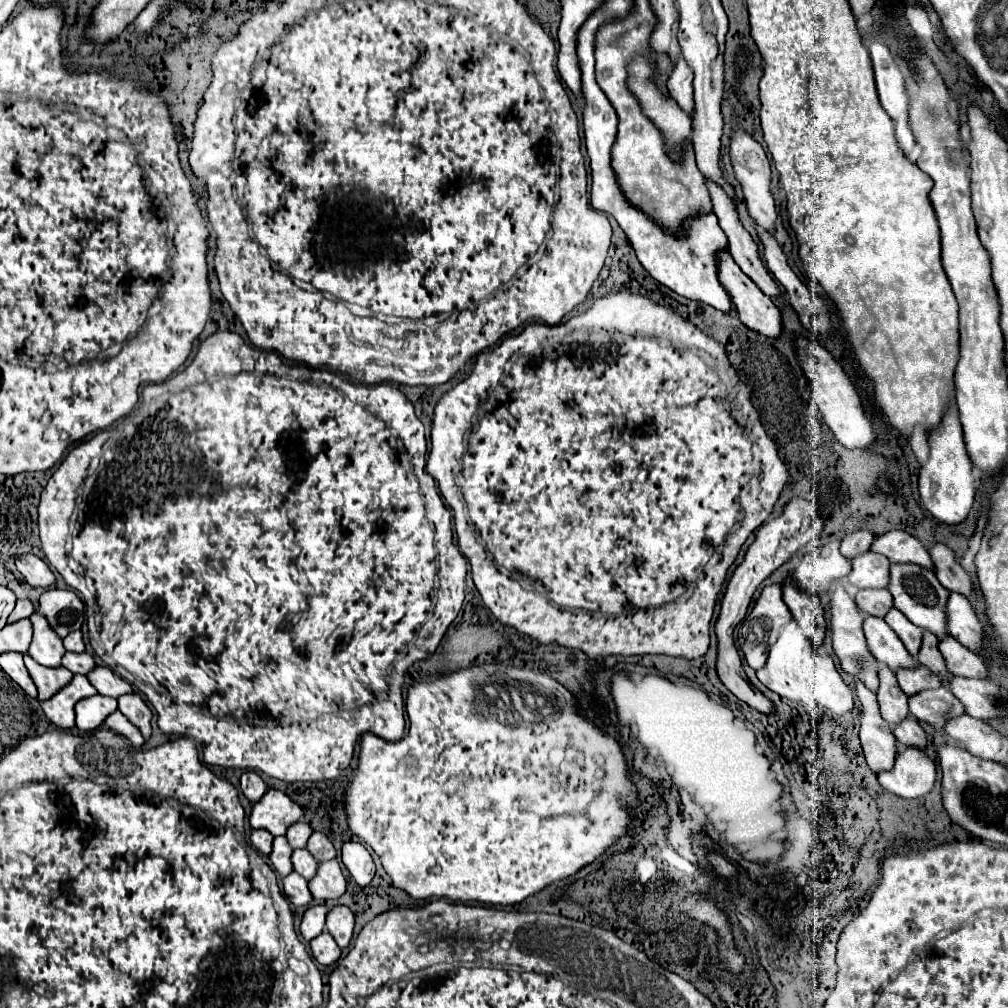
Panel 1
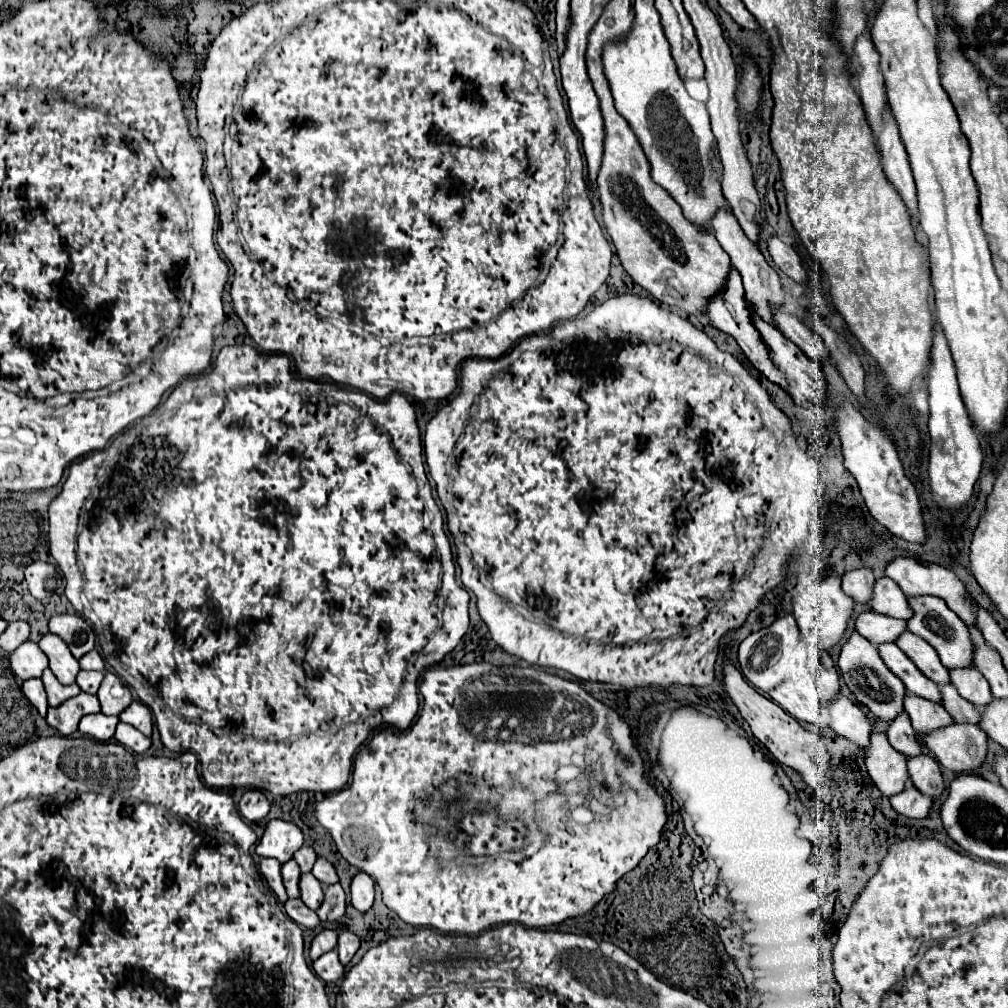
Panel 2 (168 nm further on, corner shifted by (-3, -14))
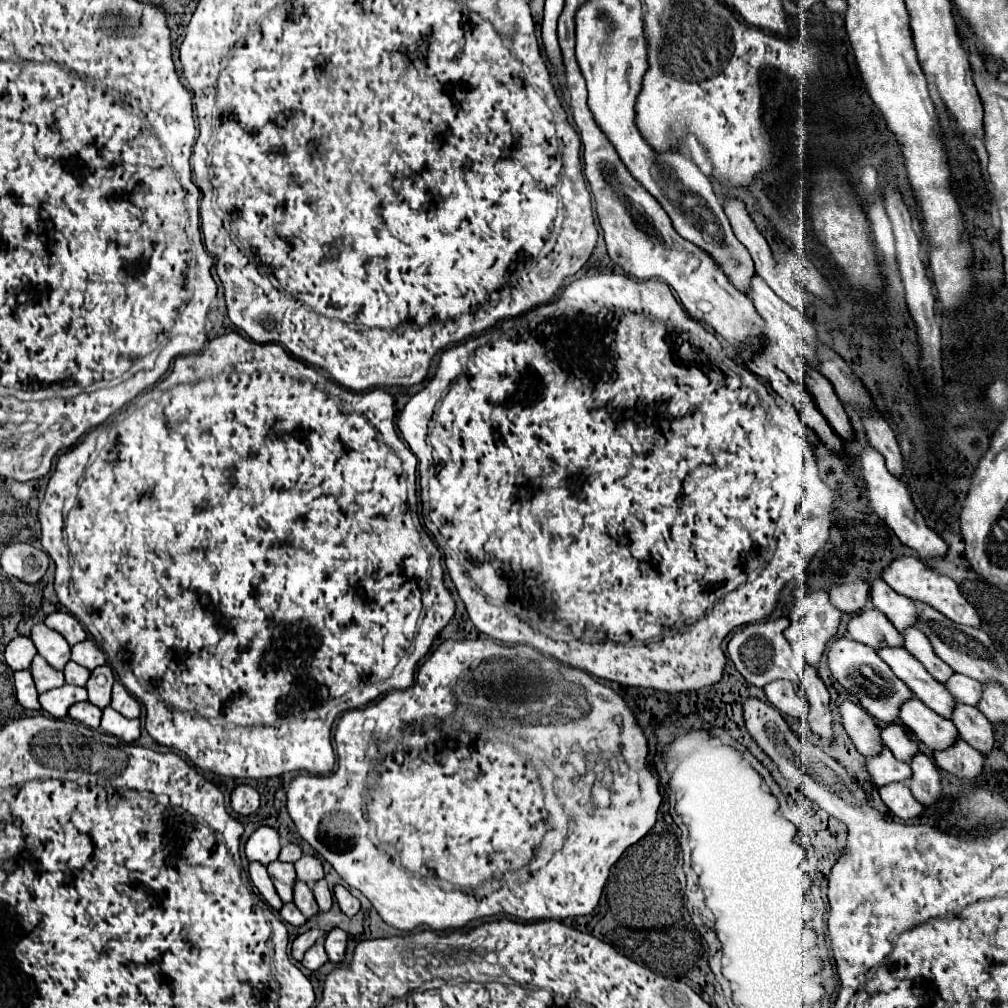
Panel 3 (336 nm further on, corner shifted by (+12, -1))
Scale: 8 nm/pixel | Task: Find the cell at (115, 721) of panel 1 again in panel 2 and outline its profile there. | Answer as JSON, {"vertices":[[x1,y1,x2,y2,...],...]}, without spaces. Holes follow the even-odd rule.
{"vertices":[[119,722,119,724,117,724,115,740,117,740,119,744,123,744,125,748,137,752,137,754,143,754,143,752,149,750,149,746,151,746,151,738,143,736,139,730,135,730,133,726,129,726,129,724,125,724,125,722]]}

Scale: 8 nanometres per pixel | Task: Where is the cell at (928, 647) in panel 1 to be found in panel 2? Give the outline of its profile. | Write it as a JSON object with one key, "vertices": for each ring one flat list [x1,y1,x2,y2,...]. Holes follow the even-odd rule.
{"vertices":[[951,684,941,686,941,694,943,694,943,708,953,716,955,722,979,726,979,722,981,722,979,710,977,710,975,706,971,706,971,702,963,700,963,698,957,694,955,686,951,686]]}

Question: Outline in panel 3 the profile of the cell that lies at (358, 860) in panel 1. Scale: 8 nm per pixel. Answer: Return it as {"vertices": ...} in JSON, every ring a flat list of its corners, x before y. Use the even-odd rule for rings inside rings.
{"vertices":[[336,885,336,887,334,887,334,897,336,897,340,909,342,909,348,917,352,917,352,915,358,913,358,909,360,909,360,901,358,901,358,899,356,899,344,885]]}

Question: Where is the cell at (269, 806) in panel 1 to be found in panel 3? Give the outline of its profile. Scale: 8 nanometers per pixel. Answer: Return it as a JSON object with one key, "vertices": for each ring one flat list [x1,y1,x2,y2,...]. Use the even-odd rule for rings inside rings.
{"vertices":[[260,825,250,839,244,845,248,861,260,861,264,865,272,863,278,859,280,853,280,835,274,827,270,825]]}

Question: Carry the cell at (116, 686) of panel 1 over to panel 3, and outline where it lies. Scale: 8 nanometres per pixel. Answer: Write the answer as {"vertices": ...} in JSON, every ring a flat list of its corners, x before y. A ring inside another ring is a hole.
{"vertices":[[100,665,90,673,90,679,86,683,88,689,88,701,94,703,96,707,104,709,110,705,110,693,112,693,112,683,114,683,114,671,108,665]]}

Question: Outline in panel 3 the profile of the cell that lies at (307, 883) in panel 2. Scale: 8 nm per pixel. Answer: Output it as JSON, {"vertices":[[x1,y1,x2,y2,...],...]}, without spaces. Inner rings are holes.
{"vertices":[[300,879,294,885,294,903,304,913,304,917,312,917,312,915,318,913,318,905,316,905,316,901,312,897,310,887,304,885,304,881,300,881]]}

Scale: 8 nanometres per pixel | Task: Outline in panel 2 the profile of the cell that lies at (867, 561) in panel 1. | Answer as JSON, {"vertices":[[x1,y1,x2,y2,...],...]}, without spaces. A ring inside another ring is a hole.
{"vertices":[[887,576,877,578,877,582,875,582,875,598,869,602,869,606,875,612,891,616,891,618,909,620,913,616,911,606,907,602,907,596]]}

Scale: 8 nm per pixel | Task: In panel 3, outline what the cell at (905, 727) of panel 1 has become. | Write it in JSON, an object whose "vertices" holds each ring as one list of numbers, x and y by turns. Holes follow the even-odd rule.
{"vertices":[[916,753,910,759,910,767,912,767,912,779,910,783,910,791,912,795,922,803,922,805,932,805,940,795,942,795,942,787,940,787,940,773,938,767,934,765,934,761,924,755,924,753]]}

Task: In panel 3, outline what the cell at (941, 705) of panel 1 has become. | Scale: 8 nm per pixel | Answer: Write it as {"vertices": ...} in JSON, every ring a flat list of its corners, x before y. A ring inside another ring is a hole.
{"vertices":[[958,737,954,745,950,745,944,751,932,751,932,755,940,769,962,779,972,779,980,775,984,765,982,753,976,751,972,745,968,745,962,737]]}

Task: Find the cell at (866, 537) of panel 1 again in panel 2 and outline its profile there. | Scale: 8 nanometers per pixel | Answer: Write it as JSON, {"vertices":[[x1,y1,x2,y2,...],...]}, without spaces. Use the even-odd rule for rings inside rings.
{"vertices":[[851,570,843,576,843,592,857,604,867,604,873,598,875,576,871,570]]}

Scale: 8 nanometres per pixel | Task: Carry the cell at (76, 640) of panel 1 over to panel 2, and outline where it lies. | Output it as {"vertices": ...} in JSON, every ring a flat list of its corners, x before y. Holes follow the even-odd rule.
{"vertices":[[93,650,87,656,83,656,79,660,79,664,81,664,81,670,101,670,101,672,105,672,105,660,97,650]]}

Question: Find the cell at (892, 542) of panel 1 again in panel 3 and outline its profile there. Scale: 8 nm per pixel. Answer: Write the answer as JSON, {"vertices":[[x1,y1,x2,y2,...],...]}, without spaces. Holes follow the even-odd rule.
{"vertices":[[898,557,896,561,892,561,892,565,888,565,888,569,882,571,882,579,900,595,906,595,910,599,916,601,924,601,928,605,932,605,934,609,938,609,940,613,944,613,950,621,960,623,960,625,980,625,980,617,976,615,974,607,960,595,958,585,946,577,940,575,938,571,934,571,932,567,928,567,924,561,916,559,916,557]]}

